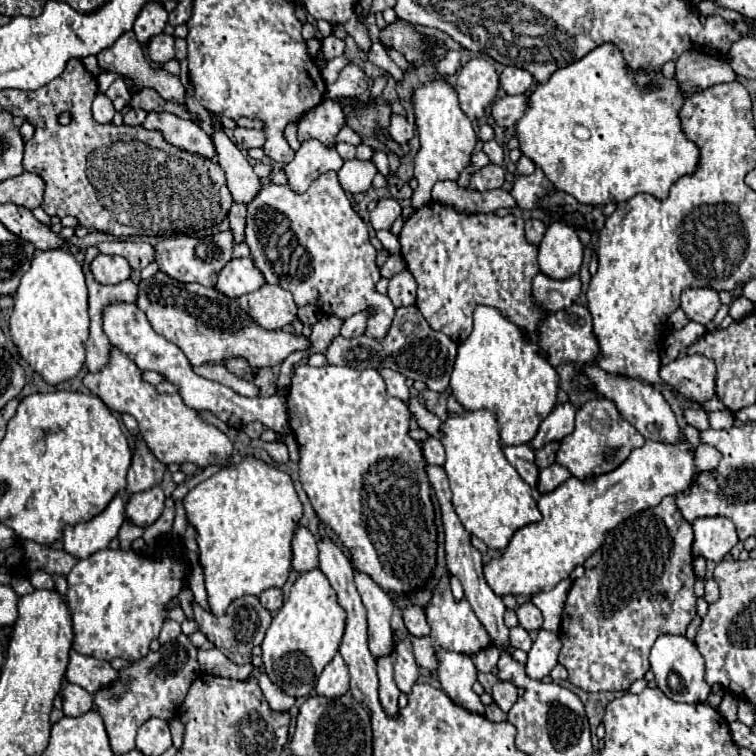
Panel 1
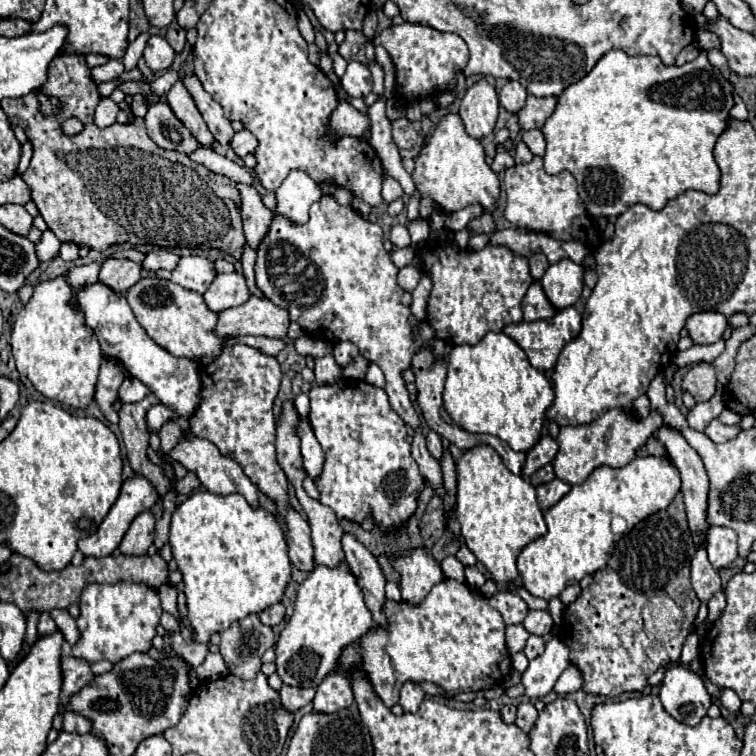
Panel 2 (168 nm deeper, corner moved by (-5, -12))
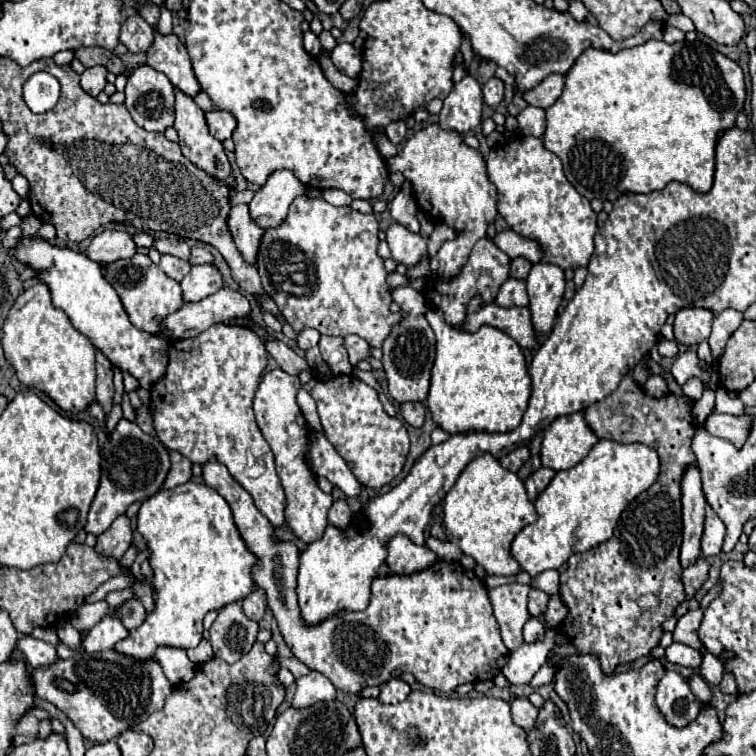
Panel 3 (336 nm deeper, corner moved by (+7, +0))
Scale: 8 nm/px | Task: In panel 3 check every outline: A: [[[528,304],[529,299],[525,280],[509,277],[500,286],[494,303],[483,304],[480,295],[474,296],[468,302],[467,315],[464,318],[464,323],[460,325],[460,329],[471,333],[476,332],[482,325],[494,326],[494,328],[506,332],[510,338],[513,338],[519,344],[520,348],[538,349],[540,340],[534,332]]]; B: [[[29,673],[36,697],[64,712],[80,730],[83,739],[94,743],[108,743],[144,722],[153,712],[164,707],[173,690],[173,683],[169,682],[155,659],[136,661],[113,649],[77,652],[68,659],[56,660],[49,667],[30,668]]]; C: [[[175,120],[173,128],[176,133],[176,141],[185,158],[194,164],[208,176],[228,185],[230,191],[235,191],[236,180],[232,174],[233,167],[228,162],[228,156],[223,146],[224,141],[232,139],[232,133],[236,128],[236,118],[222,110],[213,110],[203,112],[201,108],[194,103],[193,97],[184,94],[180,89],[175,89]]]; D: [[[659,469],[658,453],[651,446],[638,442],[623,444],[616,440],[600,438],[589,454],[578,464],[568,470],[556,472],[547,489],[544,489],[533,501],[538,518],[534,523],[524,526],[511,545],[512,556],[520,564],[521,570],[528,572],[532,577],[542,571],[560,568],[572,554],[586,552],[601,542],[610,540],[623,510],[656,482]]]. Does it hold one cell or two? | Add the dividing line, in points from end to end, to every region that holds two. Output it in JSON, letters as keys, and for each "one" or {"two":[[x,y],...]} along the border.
{"A":{"two":[[494,303],[502,307],[513,305],[526,307]]},"B":"one","C":{"two":[[205,113],[204,119],[208,130],[223,142]]},"D":"one"}

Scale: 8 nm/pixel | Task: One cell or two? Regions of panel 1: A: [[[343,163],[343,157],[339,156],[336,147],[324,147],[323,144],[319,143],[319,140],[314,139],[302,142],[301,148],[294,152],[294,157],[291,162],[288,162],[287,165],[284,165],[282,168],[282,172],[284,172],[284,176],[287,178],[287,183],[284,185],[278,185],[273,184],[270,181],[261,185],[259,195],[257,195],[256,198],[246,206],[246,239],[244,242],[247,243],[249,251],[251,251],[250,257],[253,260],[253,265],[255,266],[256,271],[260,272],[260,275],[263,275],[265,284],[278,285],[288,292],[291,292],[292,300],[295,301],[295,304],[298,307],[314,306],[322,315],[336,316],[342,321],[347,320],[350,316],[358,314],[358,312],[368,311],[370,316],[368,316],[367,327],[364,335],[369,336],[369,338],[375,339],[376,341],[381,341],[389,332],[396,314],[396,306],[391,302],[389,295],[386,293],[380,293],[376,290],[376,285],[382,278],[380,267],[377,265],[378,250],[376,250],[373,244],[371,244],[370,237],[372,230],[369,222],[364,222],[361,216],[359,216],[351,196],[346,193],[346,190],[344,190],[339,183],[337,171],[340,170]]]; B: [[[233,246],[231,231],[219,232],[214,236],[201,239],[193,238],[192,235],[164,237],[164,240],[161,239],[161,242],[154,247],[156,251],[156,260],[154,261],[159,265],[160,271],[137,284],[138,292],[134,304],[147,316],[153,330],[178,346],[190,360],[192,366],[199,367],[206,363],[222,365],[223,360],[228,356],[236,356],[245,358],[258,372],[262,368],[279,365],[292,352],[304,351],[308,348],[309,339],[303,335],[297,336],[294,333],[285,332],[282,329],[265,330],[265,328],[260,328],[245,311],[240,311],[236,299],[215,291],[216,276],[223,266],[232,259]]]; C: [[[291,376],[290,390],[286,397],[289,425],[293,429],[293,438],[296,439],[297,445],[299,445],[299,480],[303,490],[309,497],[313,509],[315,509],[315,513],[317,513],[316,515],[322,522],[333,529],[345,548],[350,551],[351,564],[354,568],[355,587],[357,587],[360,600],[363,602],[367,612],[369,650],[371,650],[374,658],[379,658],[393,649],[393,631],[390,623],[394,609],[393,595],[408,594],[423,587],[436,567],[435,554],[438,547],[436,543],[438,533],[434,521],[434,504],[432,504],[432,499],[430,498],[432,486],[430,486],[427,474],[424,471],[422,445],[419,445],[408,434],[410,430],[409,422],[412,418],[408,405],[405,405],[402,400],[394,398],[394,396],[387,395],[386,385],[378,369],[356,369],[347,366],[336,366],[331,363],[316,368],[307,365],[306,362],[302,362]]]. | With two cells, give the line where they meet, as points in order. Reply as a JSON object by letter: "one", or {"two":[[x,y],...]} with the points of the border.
{"A":{"two":[[336,171],[331,169],[322,173],[307,189],[300,193],[293,191],[287,183]]},"B":{"two":[[160,271],[164,271],[180,281],[197,282],[213,287]]},"C":{"two":[[354,569],[359,568],[393,594]]}}

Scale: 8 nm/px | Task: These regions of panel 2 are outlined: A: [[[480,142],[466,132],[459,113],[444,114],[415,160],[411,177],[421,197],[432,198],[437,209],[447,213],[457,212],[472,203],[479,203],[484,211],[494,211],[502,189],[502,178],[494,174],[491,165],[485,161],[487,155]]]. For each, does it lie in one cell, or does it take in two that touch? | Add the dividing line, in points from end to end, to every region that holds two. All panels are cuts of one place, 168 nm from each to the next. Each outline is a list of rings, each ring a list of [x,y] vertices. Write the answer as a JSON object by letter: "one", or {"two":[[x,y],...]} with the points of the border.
{"A":"one"}

